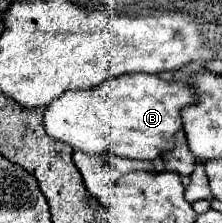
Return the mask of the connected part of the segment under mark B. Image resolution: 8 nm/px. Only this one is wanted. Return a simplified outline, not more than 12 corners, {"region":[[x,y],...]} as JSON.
{"region":[[114,76],[46,108],[52,138],[92,156],[174,148],[184,82]]}

